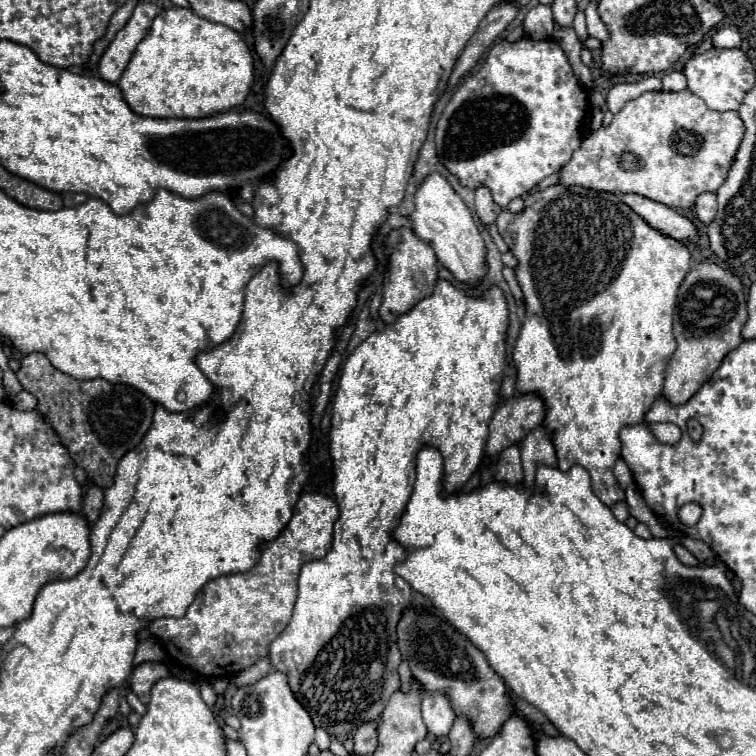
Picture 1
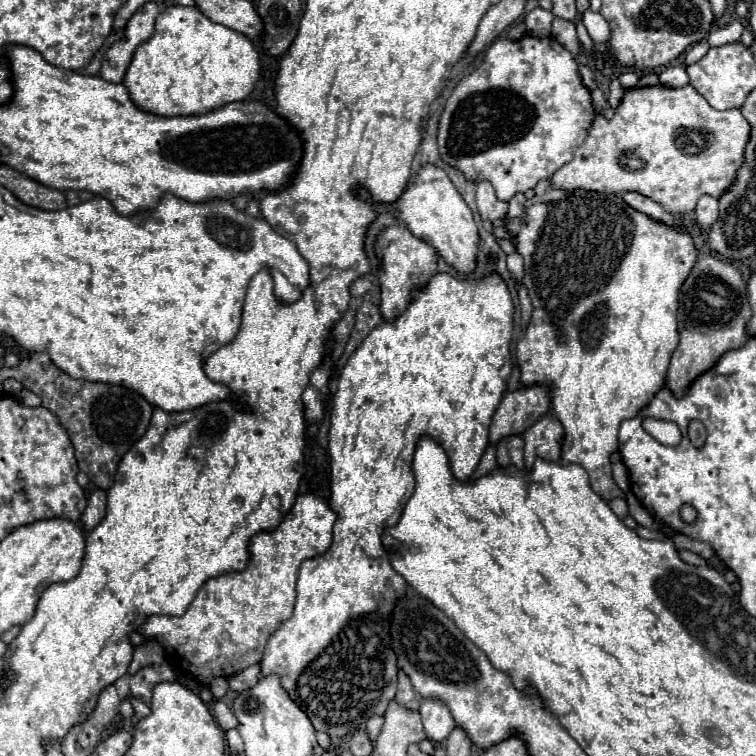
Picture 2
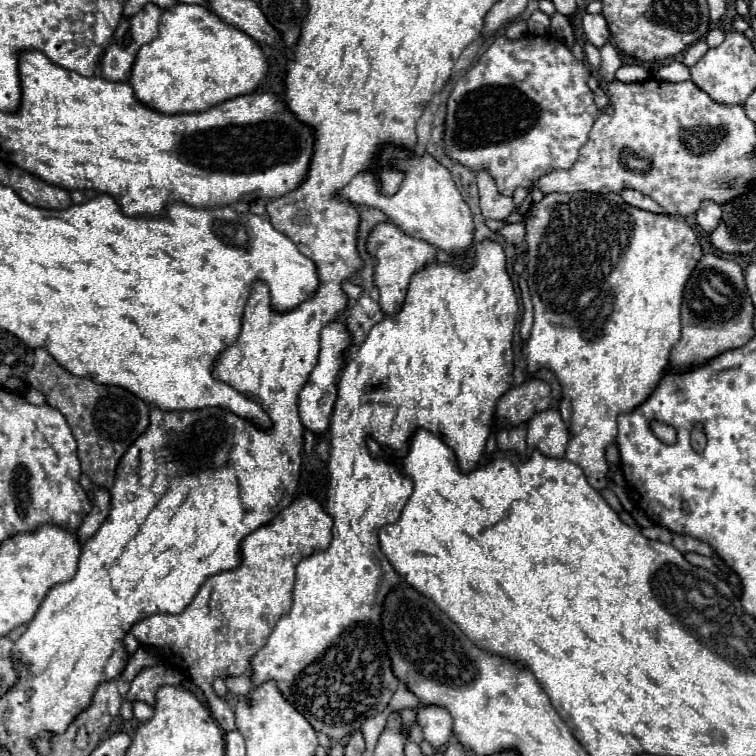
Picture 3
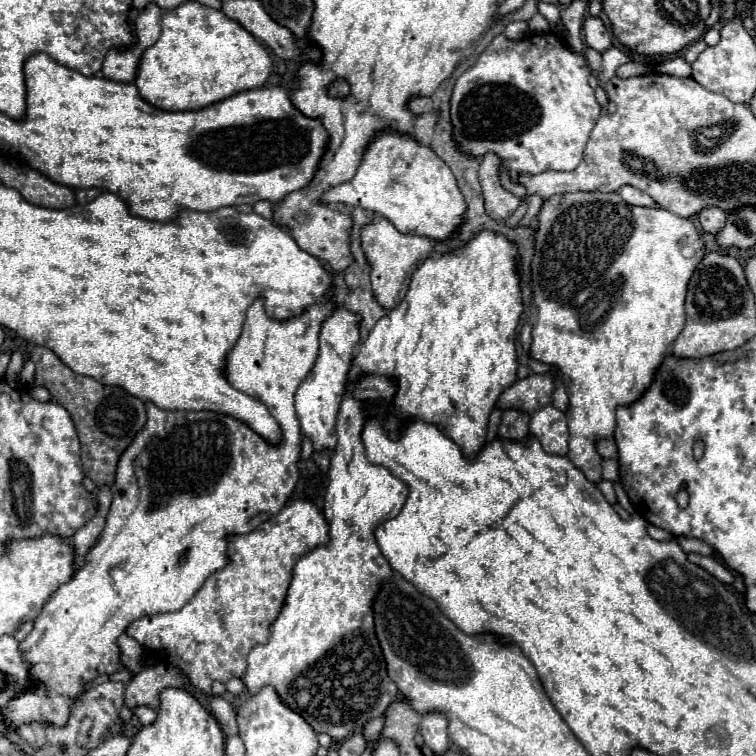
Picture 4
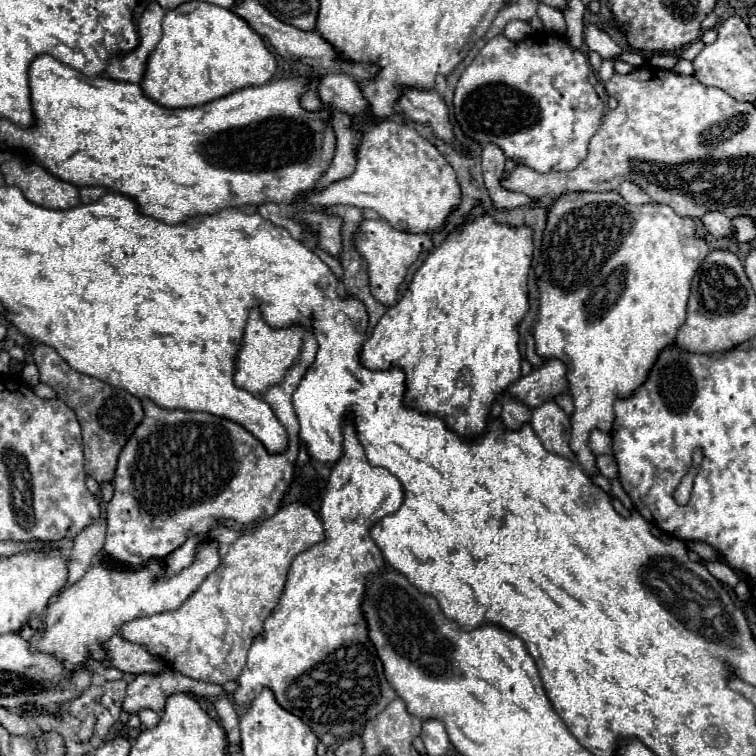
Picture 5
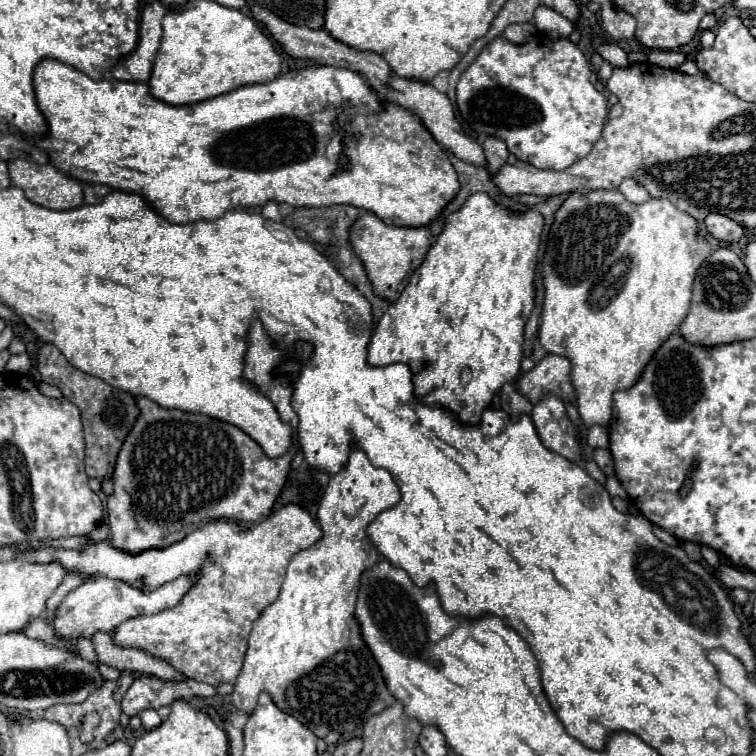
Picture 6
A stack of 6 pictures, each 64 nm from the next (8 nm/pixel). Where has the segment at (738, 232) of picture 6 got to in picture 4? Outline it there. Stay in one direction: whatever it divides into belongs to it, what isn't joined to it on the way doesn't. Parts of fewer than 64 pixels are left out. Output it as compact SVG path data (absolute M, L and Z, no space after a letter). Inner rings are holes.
M706 208L704 212L698 214L698 220L706 232L716 236L726 224L726 212L720 208Z

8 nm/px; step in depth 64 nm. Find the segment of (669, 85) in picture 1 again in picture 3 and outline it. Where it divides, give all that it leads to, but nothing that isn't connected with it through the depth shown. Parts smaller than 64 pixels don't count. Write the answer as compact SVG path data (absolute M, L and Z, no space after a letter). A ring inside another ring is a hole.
M672 60L670 64L664 64L662 68L656 70L654 74L658 80L672 80L672 82L684 82L690 78L690 70L688 66L684 66L678 60Z

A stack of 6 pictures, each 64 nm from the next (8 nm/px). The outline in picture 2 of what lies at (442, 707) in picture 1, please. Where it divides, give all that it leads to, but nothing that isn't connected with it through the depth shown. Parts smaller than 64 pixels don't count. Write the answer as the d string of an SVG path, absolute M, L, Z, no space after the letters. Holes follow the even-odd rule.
M422 700L420 702L420 718L424 724L426 738L434 744L440 744L448 738L448 734L456 728L448 706L440 700Z

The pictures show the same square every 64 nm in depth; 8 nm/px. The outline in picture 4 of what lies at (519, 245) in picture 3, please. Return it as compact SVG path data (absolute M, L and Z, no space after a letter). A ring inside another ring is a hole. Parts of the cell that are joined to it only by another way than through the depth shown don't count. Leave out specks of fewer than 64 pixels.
M528 196L526 200L528 200L528 212L526 212L526 216L522 218L520 226L530 226L530 222L538 216L540 206L542 206L542 198L540 198L540 196Z

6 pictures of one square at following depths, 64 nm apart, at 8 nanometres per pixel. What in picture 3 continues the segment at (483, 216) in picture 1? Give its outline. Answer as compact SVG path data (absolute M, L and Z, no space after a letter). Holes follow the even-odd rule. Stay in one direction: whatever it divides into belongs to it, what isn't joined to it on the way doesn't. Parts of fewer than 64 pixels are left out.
M480 170L478 174L478 190L480 190L480 208L484 218L492 220L504 220L512 214L514 210L514 200L512 196L502 196L494 184L494 178L486 172Z

